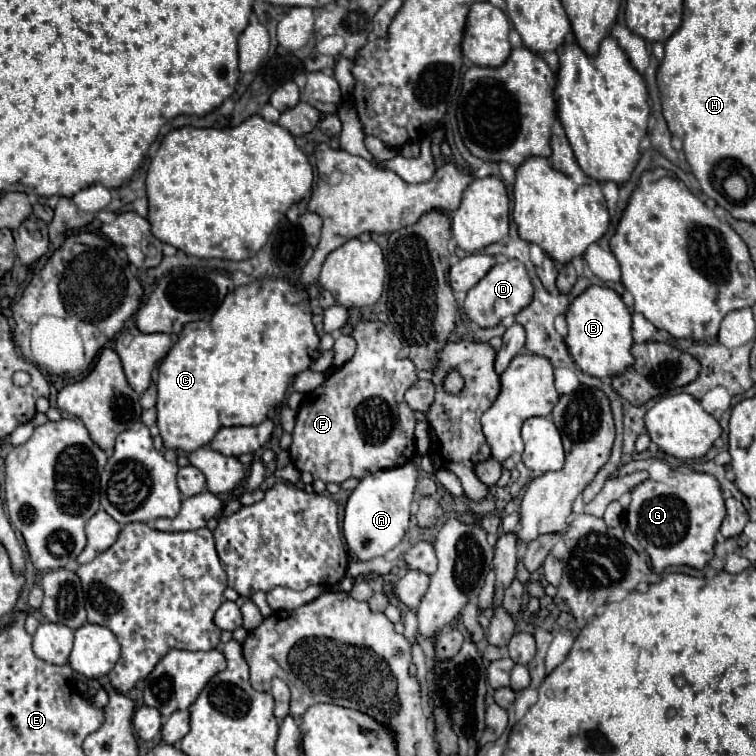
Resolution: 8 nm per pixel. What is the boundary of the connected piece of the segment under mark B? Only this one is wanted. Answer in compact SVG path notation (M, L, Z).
M591 285L581 295L577 295L567 309L567 325L569 333L565 337L565 343L573 361L583 373L593 377L611 377L623 373L629 365L633 365L629 351L633 345L631 313L613 289Z

